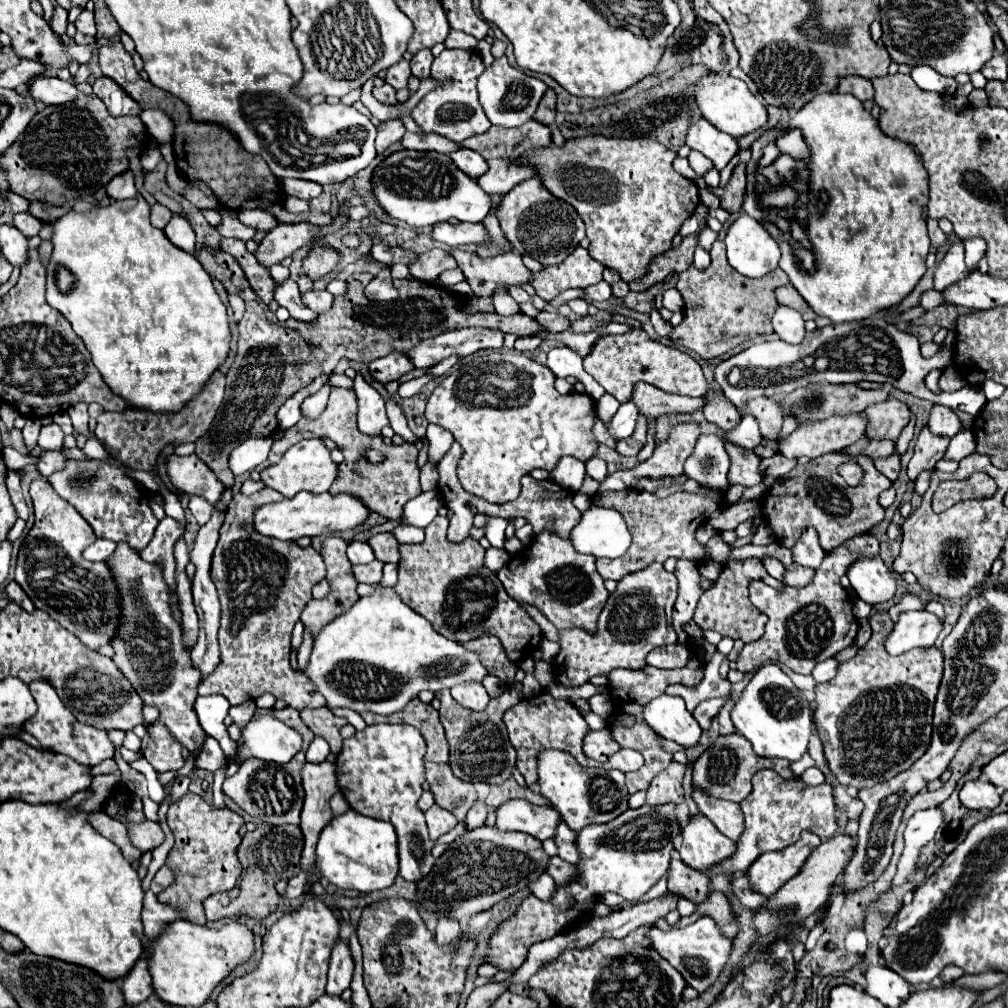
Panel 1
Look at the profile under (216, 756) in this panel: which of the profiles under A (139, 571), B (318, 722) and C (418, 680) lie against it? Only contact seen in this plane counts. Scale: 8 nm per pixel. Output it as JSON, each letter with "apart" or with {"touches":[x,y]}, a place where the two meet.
{"A":{"touches":[202,748]},"B":"apart","C":"apart"}

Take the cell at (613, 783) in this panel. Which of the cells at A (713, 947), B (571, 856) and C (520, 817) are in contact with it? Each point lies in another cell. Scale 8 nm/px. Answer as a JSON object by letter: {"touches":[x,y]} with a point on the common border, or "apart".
{"A":"apart","B":{"touches":[569,827]},"C":{"touches":[558,811]}}

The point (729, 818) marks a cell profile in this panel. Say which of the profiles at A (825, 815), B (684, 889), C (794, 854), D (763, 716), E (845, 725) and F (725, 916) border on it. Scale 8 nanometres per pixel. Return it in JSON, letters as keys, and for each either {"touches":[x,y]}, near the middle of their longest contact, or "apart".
{"A":{"touches":[743,821]},"B":"apart","C":"apart","D":"apart","E":"apart","F":"apart"}

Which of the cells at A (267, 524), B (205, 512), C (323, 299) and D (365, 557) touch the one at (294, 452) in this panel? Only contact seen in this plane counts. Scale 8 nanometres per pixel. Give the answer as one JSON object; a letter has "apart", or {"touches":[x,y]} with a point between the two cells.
{"A":{"touches":[306,491]},"B":"apart","C":"apart","D":"apart"}

